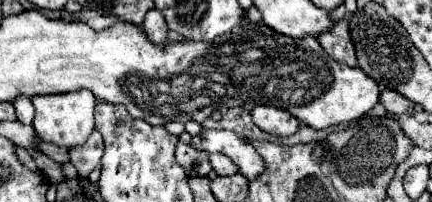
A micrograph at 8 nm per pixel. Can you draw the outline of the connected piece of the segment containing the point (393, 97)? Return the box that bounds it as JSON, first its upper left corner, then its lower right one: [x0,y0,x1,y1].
[380,89,416,117]

